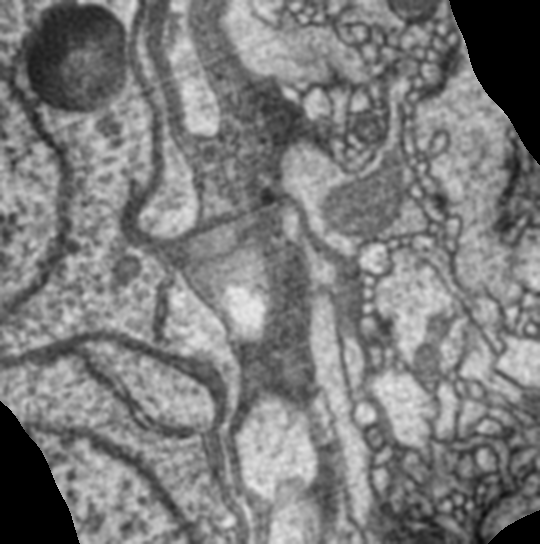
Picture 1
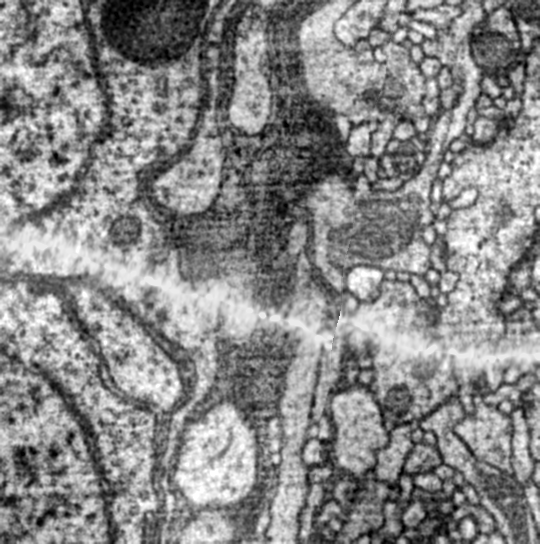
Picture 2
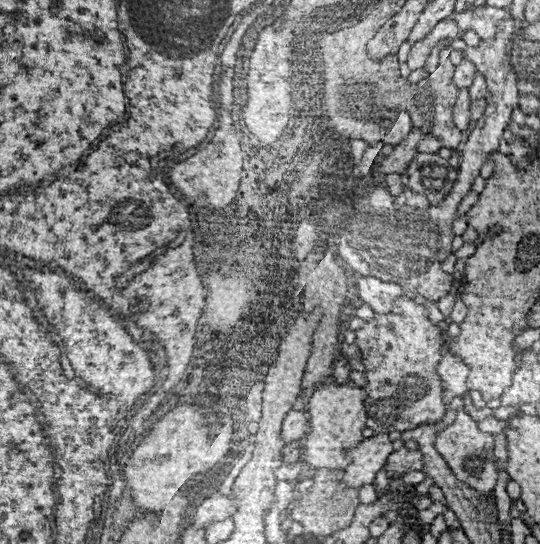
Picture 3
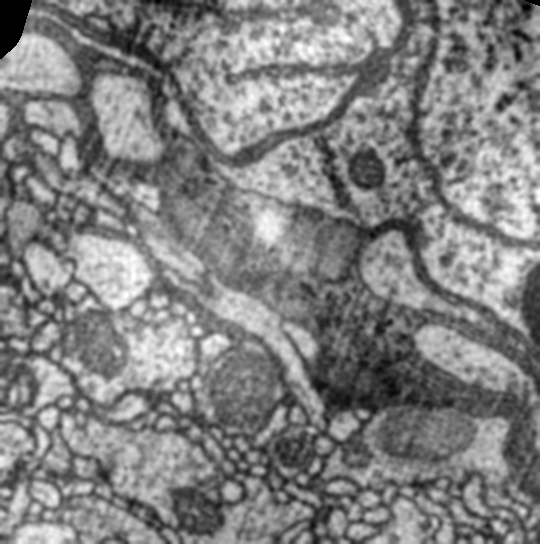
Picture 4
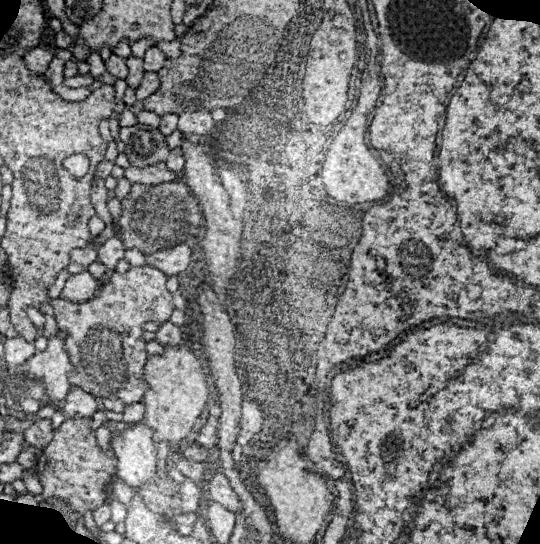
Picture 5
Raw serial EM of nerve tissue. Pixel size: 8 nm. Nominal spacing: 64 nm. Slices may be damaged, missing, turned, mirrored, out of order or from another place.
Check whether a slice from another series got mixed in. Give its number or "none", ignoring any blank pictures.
none

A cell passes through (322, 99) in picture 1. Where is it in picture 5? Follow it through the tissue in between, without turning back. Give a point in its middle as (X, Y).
(200, 122)

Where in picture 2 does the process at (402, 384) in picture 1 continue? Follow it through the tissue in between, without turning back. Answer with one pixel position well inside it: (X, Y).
(358, 420)

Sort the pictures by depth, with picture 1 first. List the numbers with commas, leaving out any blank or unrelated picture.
1, 2, 3, 4, 5

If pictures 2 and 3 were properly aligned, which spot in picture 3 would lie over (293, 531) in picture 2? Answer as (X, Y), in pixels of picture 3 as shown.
(258, 505)

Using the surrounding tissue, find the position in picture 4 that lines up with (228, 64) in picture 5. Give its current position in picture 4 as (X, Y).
(412, 436)

